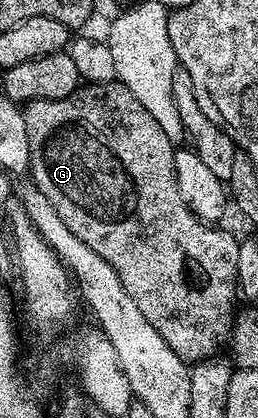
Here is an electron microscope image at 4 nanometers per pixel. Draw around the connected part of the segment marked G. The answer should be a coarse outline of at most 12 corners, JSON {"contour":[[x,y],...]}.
{"contour":[[120,82],[30,100],[31,183],[183,361],[240,243]]}

